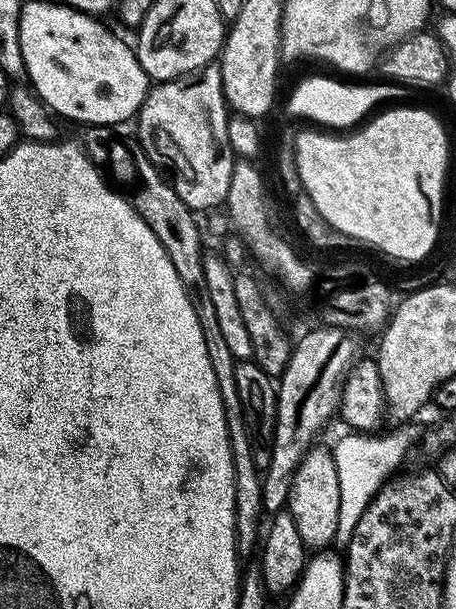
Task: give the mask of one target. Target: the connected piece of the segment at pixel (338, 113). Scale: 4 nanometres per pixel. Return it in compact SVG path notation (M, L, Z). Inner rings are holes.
M314 75L311 79L302 79L295 85L286 107L295 115L293 116L295 120L311 119L314 122L311 124L321 125L326 129L350 129L361 124L375 109L383 105L397 104L401 100L398 98L401 97L403 88L399 84L393 81L381 82L370 83L367 87L353 87L352 84L341 83L338 79L325 79L322 75ZM318 123L323 123L323 125ZM353 123L358 124L353 125Z

